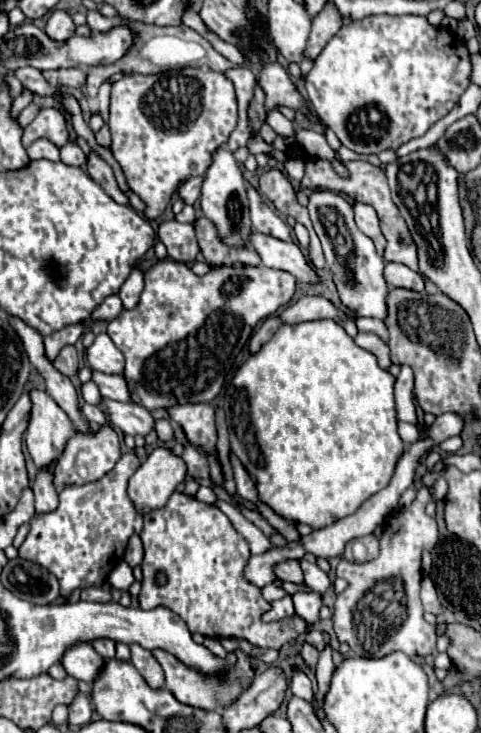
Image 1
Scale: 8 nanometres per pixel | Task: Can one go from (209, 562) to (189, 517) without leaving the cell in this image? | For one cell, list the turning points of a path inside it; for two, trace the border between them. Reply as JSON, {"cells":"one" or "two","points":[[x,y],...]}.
{"cells":"one","points":[[206,548]]}

